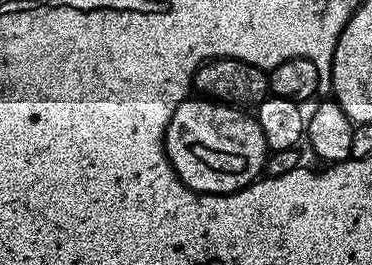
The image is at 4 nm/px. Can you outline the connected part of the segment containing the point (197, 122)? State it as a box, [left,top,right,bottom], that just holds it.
[166,97,268,195]

